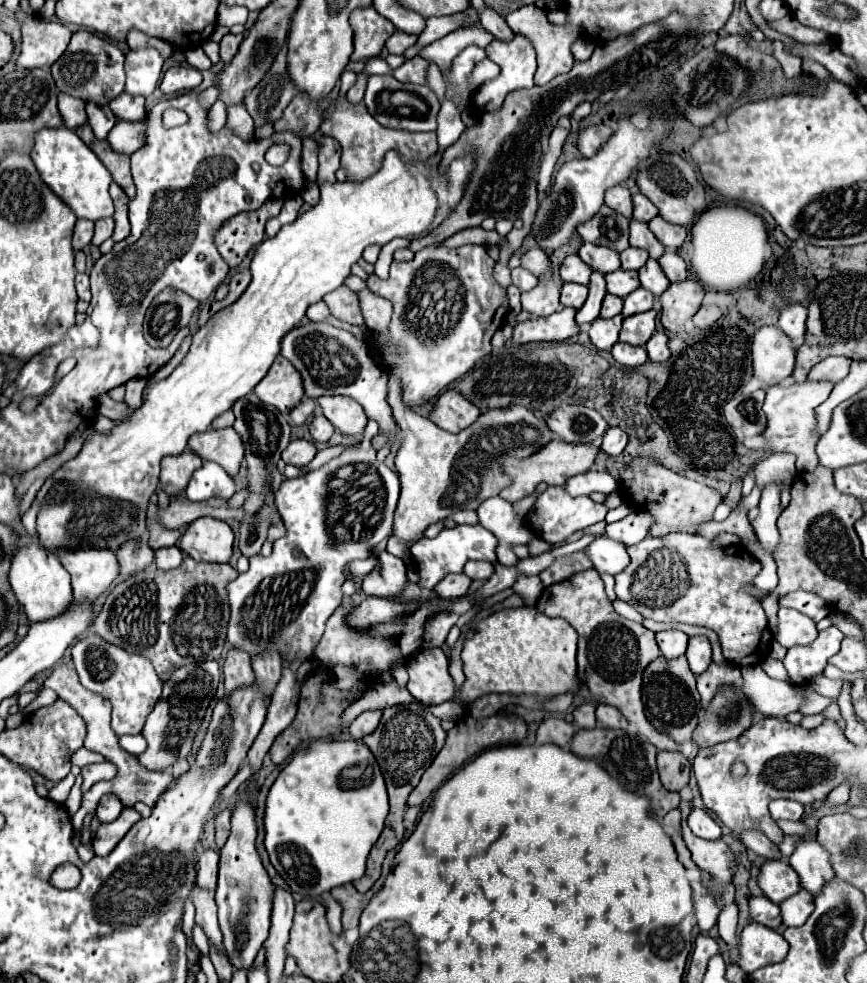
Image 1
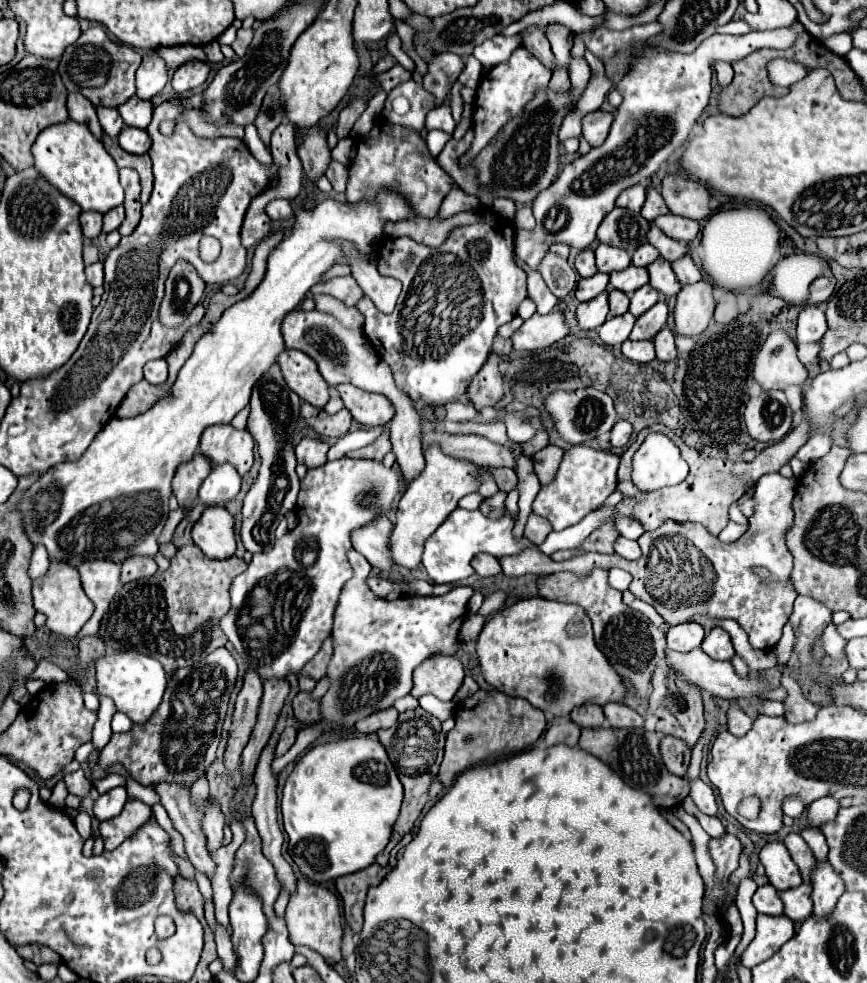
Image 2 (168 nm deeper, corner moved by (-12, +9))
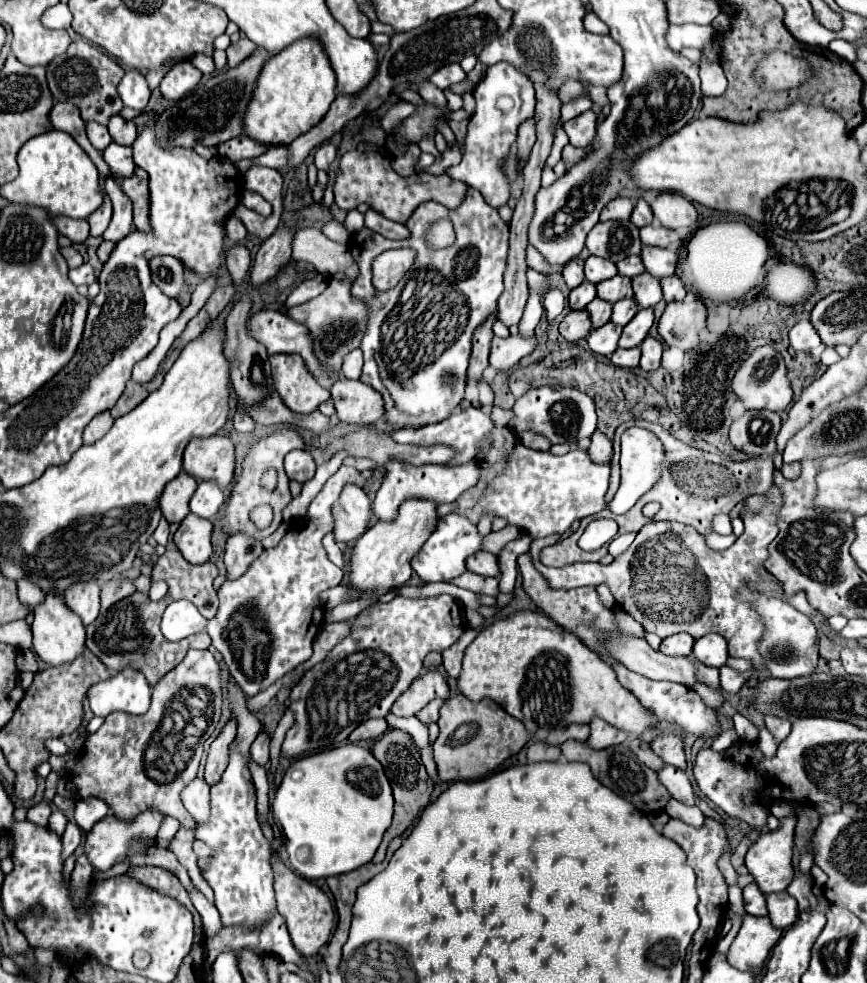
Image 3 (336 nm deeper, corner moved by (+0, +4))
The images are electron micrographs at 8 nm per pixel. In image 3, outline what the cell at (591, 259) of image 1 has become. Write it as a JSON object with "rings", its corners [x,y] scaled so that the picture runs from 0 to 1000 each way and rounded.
{"rings":[[[685,259],[676,263],[676,286],[687,290],[687,288],[704,284],[708,280],[713,280],[713,274],[706,266],[694,263],[694,261],[685,261]]]}

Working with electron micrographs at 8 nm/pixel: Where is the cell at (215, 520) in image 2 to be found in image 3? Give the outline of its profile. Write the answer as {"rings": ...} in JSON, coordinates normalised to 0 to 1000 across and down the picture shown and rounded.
{"rings":[[[219,522],[201,542],[201,552],[219,573],[238,573],[245,565],[245,532]]]}

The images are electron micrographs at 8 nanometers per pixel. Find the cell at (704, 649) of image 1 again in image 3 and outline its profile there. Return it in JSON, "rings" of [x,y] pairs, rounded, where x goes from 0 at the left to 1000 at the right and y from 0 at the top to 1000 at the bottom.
{"rings":[[[812,646],[803,650],[798,666],[817,679],[833,679],[840,670],[837,652],[833,646]]]}

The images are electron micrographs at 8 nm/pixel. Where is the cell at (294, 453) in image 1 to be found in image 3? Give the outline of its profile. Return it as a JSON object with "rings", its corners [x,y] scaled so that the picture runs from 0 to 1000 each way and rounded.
{"rings":[[[344,457],[344,459],[334,459],[328,467],[328,477],[330,477],[330,483],[344,491],[353,491],[362,485],[364,481],[364,471],[360,467],[360,463],[351,457]]]}

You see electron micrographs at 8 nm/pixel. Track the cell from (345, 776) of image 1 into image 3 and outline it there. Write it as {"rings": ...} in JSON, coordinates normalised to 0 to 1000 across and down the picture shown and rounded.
{"rings":[[[394,758],[339,774],[334,782],[328,786],[328,792],[316,809],[311,825],[316,835],[325,843],[334,882],[346,892],[364,896],[371,892],[404,888],[422,880],[431,872],[436,860],[441,858],[443,845],[450,841],[452,819],[454,819],[452,801],[434,770],[420,760]]]}

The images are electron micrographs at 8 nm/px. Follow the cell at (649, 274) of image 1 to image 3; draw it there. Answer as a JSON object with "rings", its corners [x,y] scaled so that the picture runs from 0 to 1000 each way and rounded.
{"rings":[[[740,278],[740,280],[731,282],[729,292],[731,292],[731,304],[736,306],[736,310],[740,314],[743,312],[754,312],[764,304],[761,286],[757,282],[750,282],[747,278]]]}

